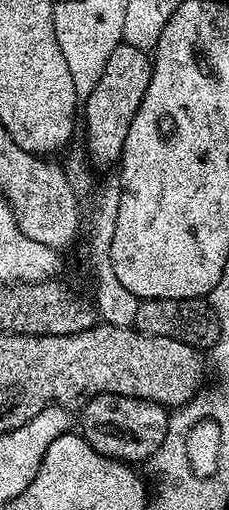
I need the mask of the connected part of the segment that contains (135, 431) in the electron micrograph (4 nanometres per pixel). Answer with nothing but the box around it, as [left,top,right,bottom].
[79,395,170,465]

